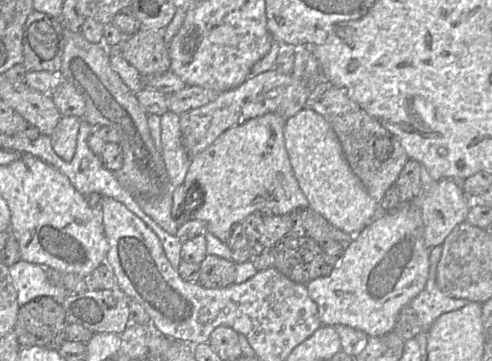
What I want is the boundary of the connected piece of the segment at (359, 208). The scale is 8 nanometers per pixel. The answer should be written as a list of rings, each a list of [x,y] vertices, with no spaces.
[[[302,109],[286,121],[284,140],[292,169],[308,200],[309,208],[324,217],[334,228],[350,235],[356,235],[381,214],[379,204],[371,198],[361,181],[351,170],[337,135],[323,116],[311,109]]]

